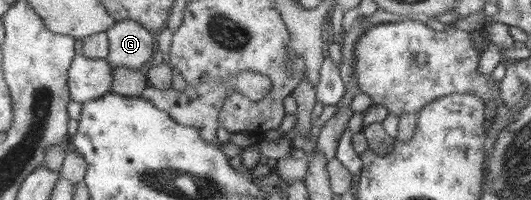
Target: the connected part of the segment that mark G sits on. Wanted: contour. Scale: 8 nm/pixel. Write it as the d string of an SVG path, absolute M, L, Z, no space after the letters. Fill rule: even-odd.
M121 20L107 31L108 56L106 60L113 66L144 70L151 62L155 36L140 23Z

